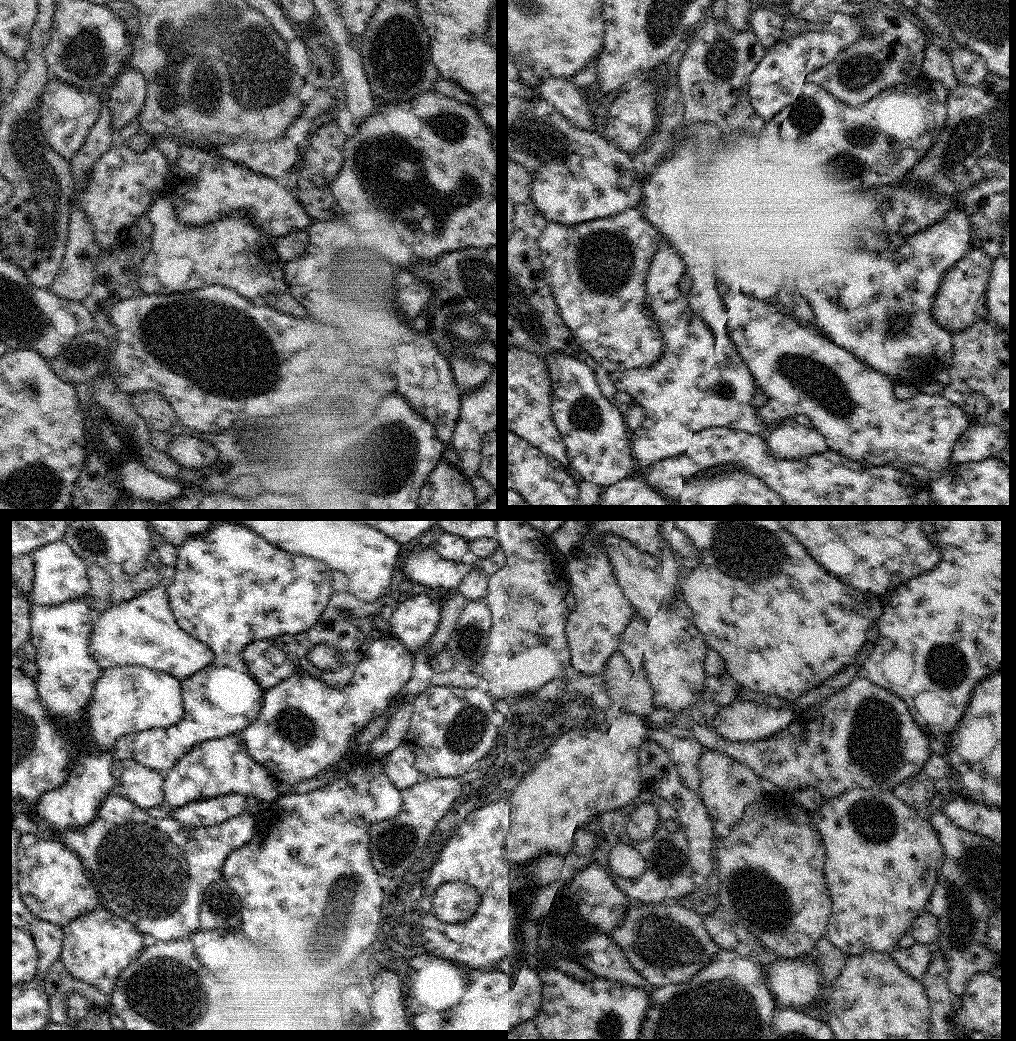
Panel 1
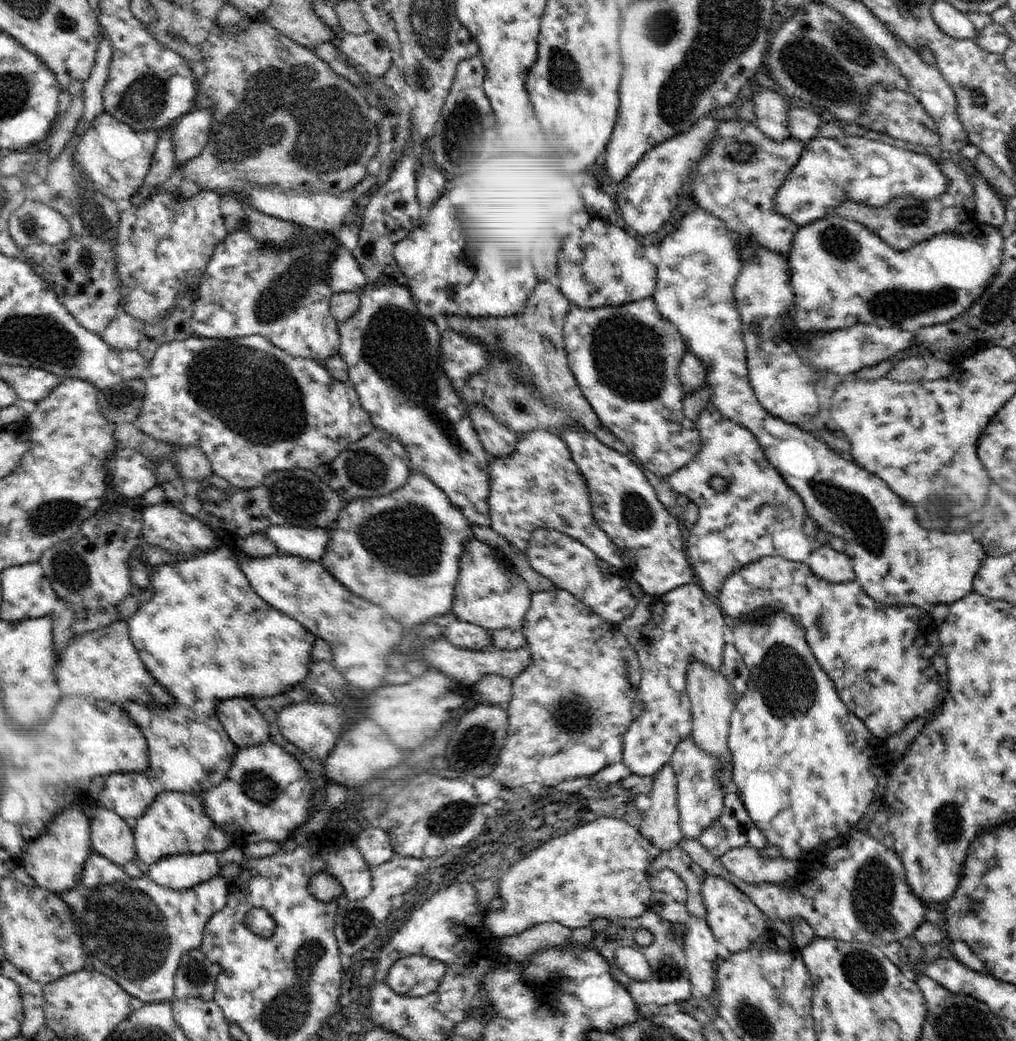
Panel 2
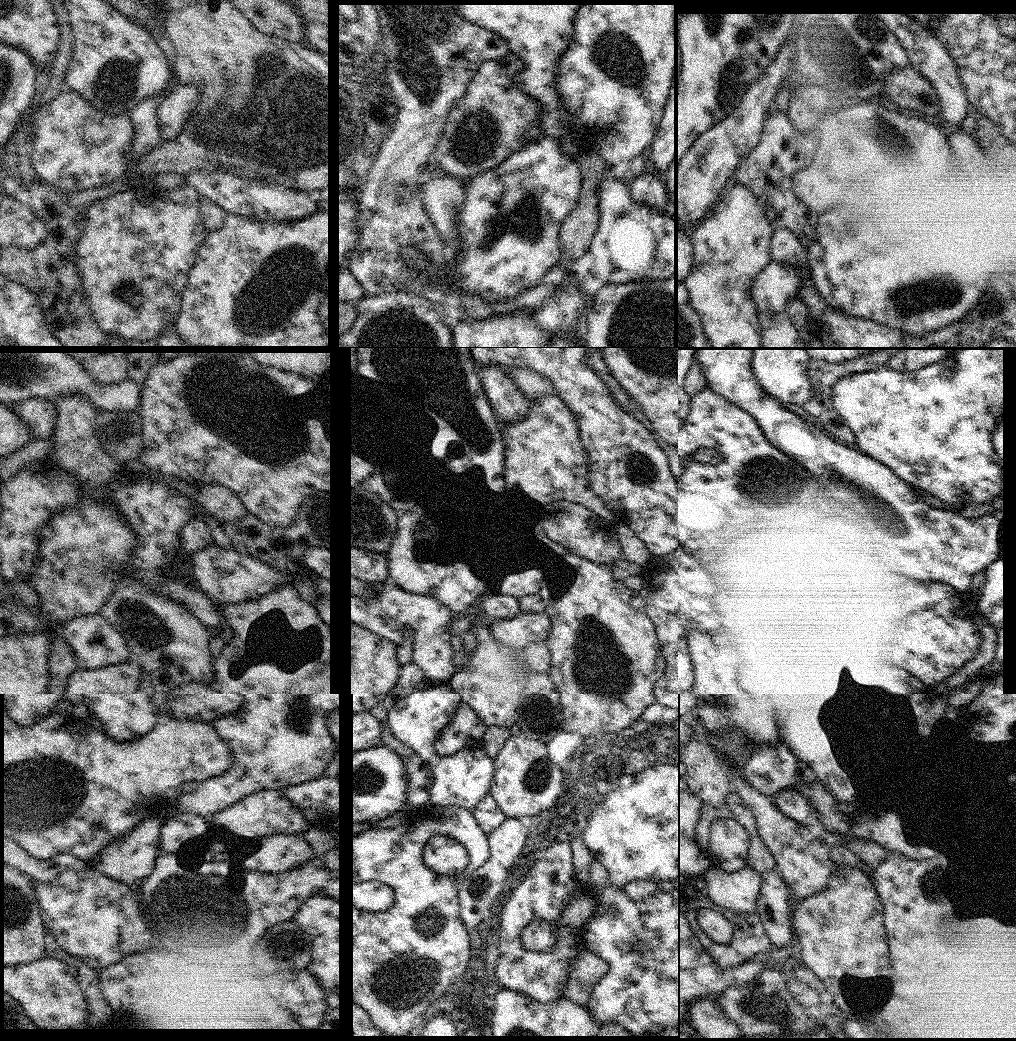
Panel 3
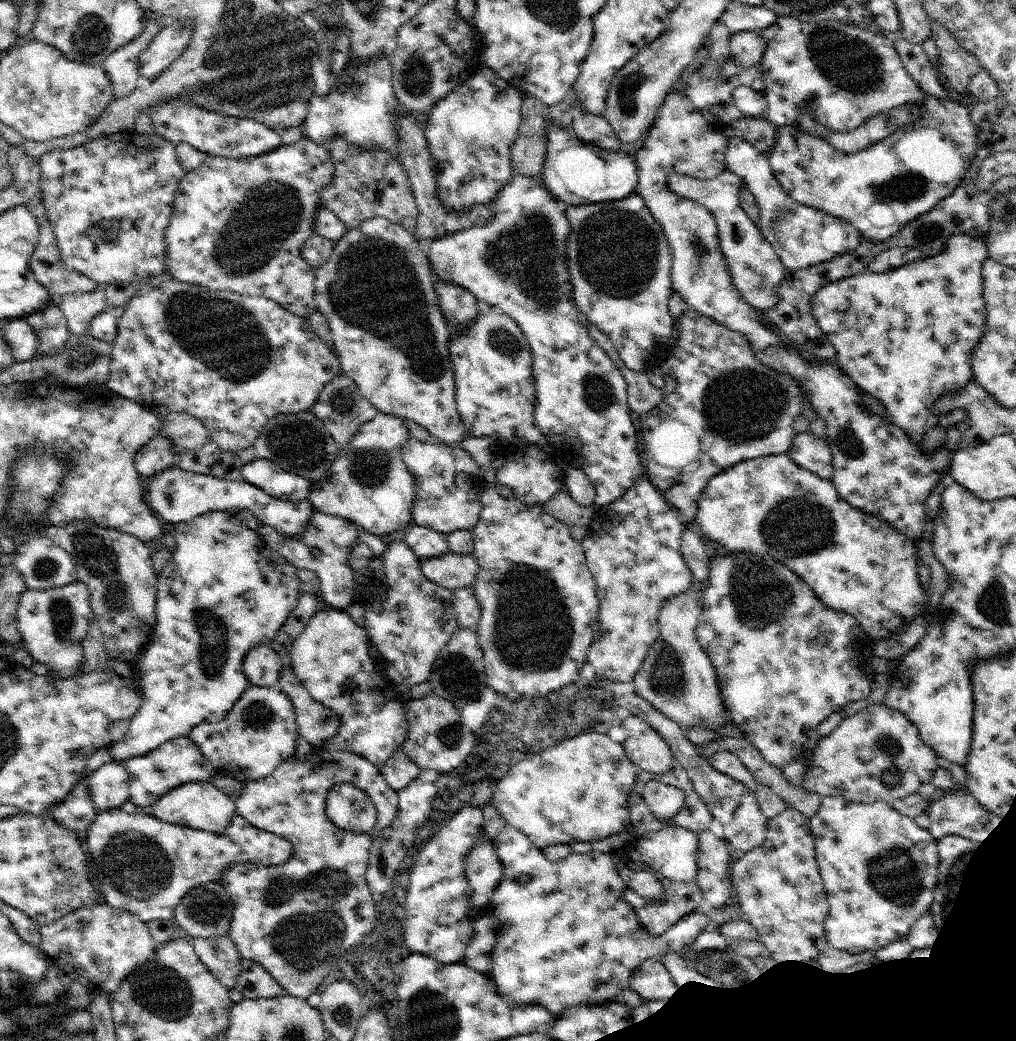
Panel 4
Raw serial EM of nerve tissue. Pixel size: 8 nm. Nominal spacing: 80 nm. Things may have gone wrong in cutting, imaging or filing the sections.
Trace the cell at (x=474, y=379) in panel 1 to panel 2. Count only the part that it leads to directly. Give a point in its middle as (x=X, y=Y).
(x=498, y=440)

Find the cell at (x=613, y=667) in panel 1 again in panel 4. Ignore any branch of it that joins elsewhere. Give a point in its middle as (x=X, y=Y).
(x=647, y=750)

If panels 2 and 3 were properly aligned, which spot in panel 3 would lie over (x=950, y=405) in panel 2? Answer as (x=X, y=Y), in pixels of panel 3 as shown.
(x=949, y=394)

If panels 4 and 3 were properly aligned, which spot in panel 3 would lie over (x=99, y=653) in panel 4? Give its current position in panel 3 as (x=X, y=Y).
(x=167, y=710)

